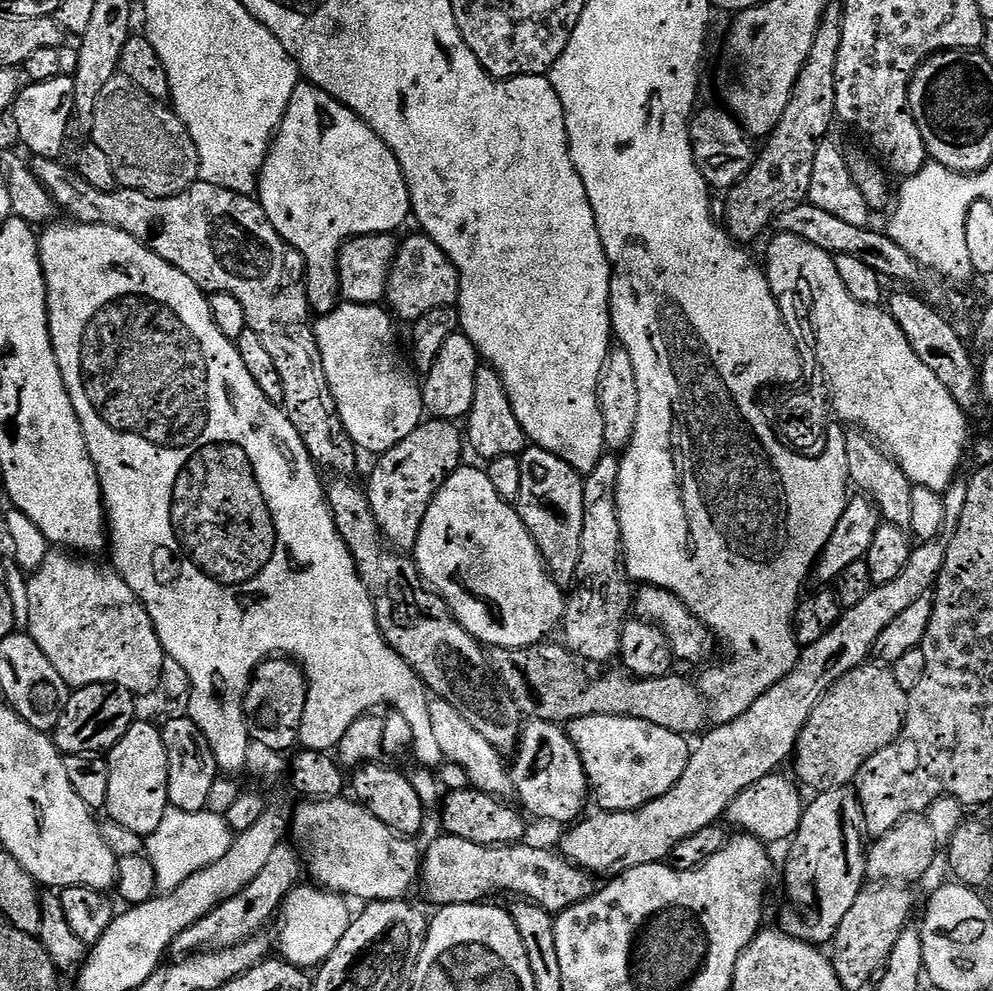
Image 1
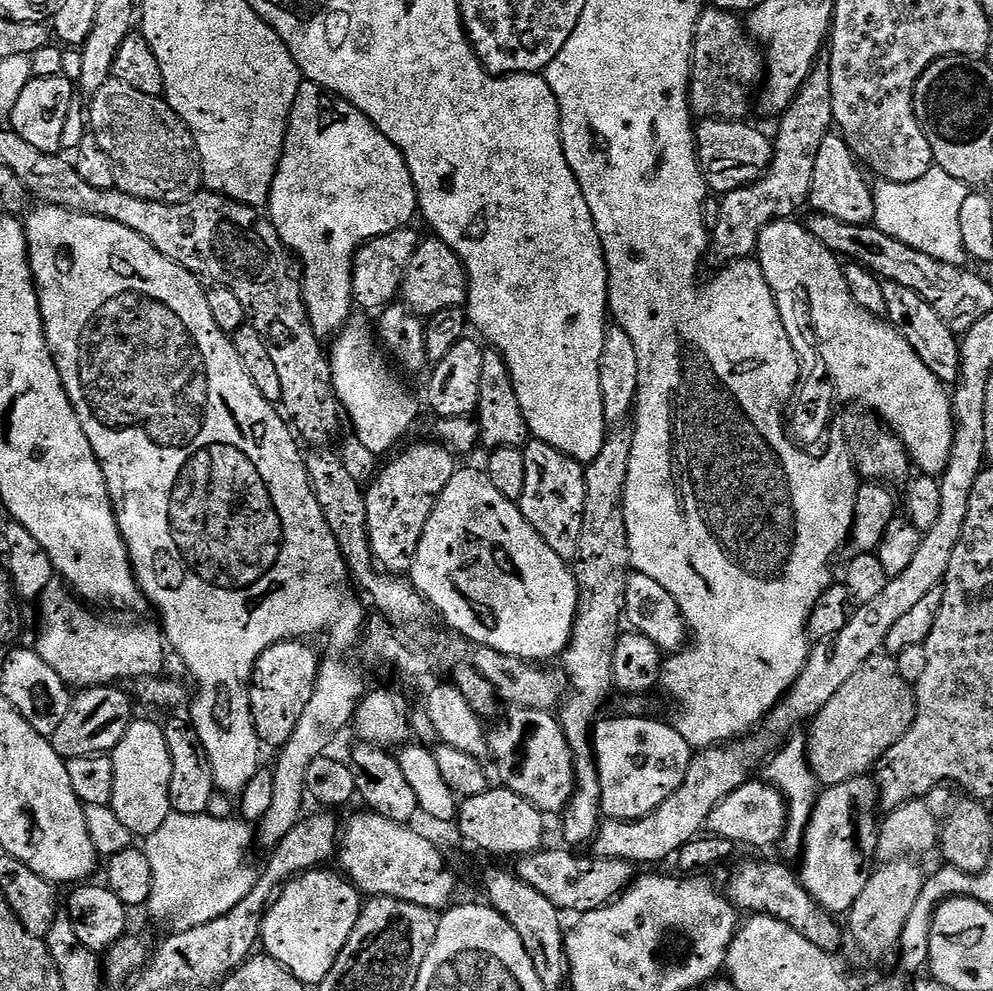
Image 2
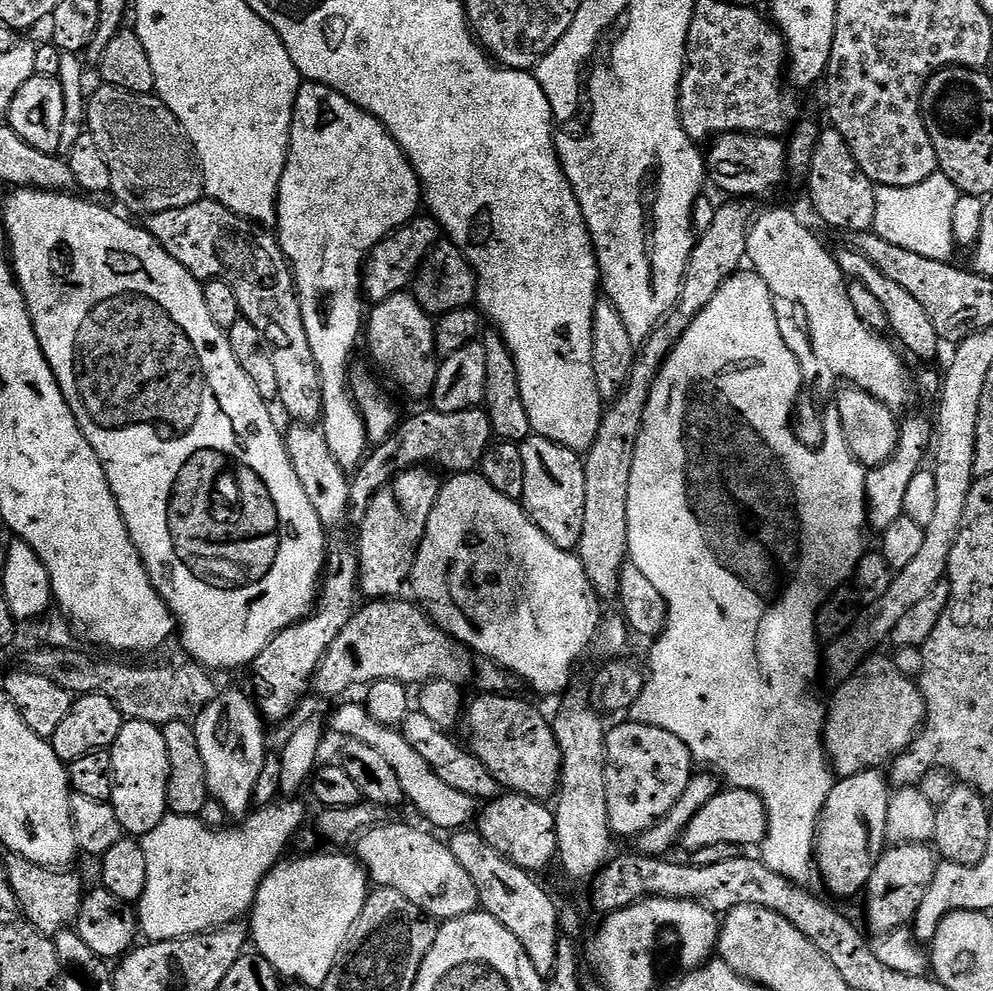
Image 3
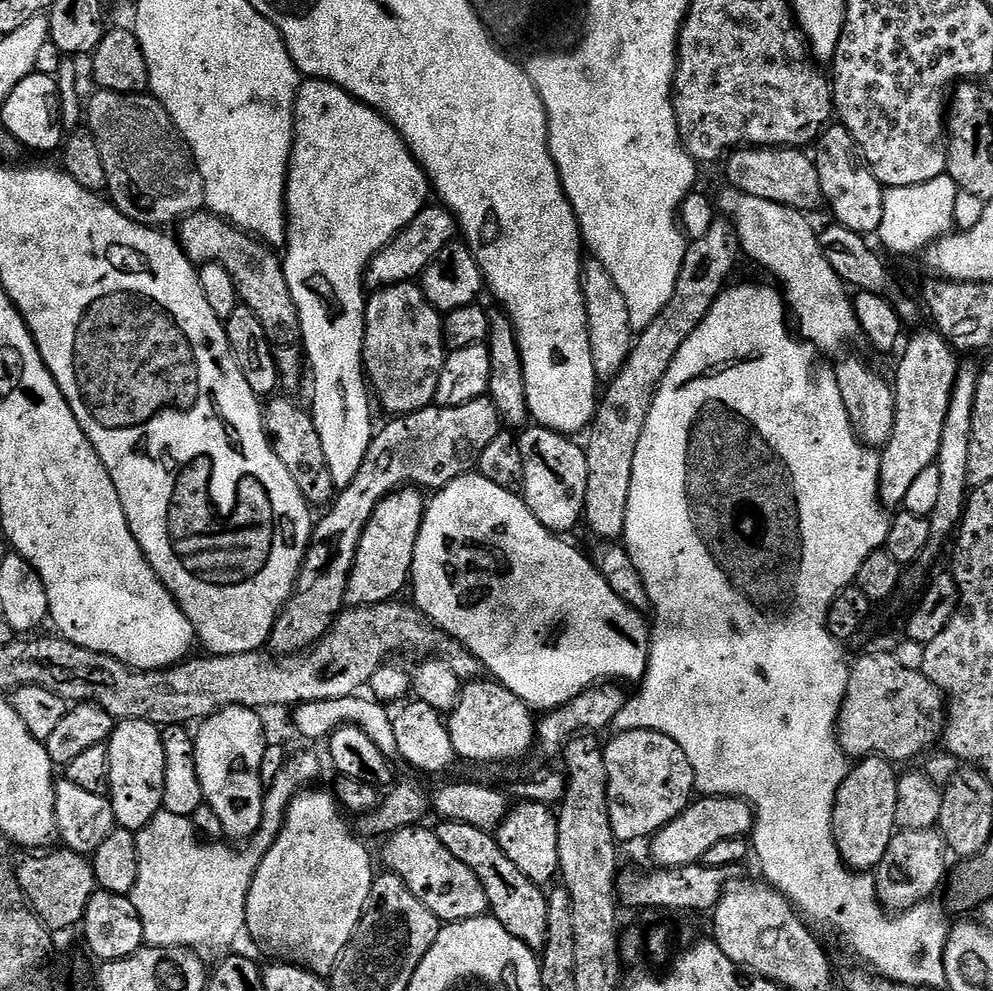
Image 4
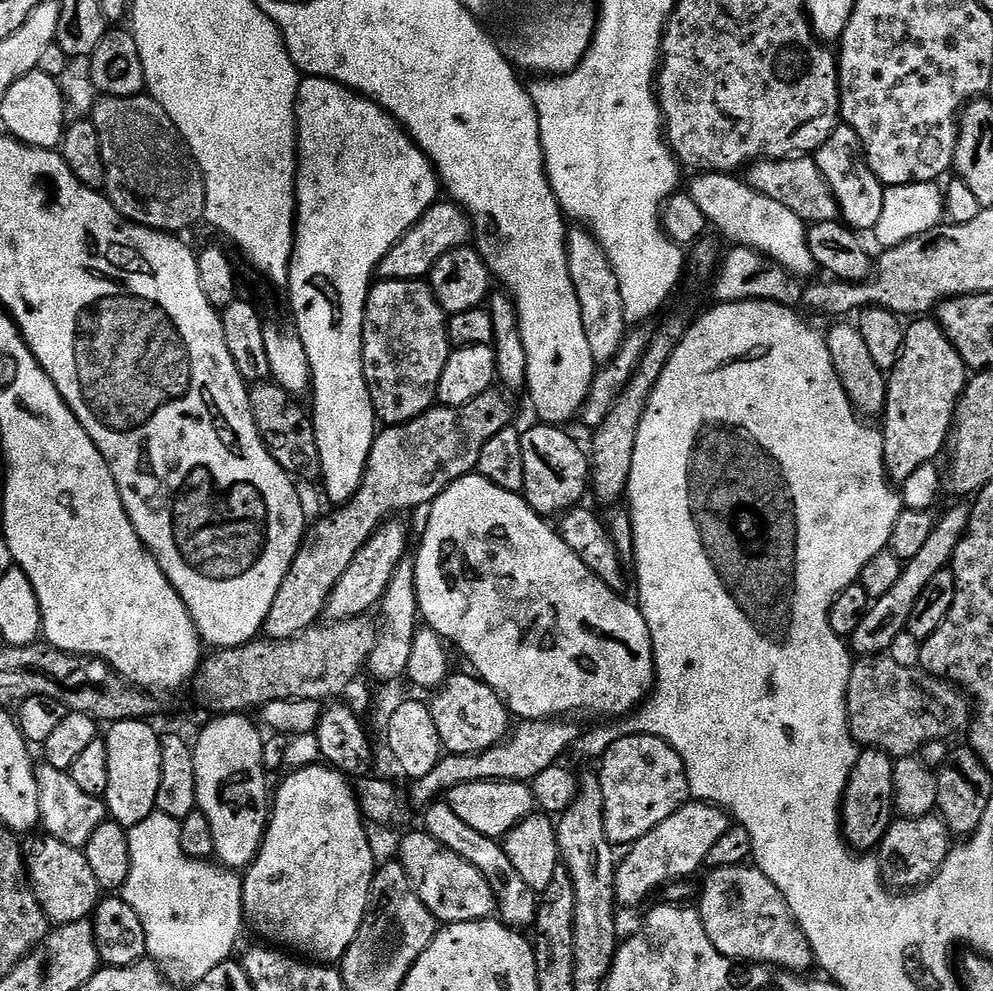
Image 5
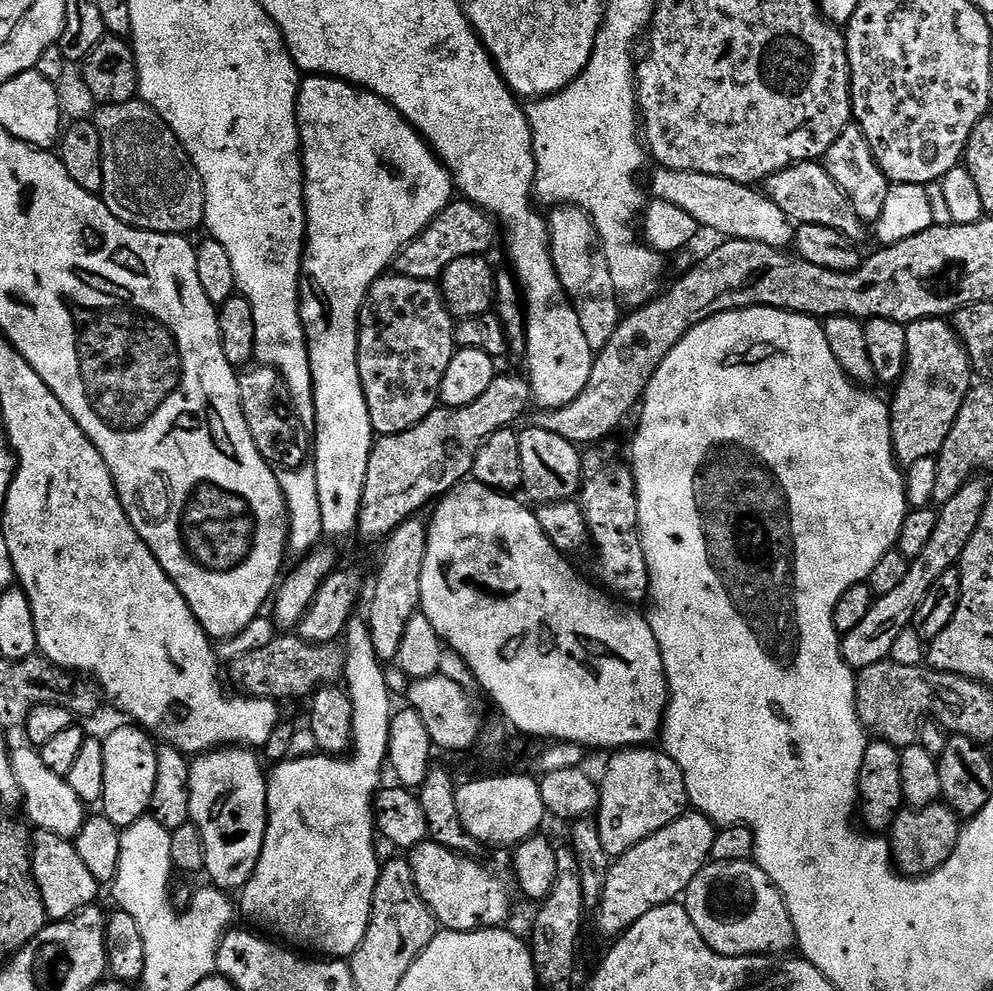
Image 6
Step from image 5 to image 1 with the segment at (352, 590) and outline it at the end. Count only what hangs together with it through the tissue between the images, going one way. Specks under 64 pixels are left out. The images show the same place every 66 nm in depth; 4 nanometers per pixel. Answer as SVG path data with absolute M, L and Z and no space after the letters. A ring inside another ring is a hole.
M425 419L414 434L402 438L398 446L379 453L372 477L366 483L370 510L378 518L380 535L397 550L415 549L426 510L438 494L438 490L462 466L460 460L466 453L466 436L451 420Z

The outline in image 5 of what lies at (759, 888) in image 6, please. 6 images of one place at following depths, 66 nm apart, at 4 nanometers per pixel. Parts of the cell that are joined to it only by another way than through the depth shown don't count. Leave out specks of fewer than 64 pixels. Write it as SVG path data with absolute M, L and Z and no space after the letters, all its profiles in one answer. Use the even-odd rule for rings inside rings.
M755 866L713 868L707 874L709 876L704 880L704 889L701 892L699 889L698 892L698 900L700 896L698 911L710 942L714 942L714 946L723 956L737 962L766 964L797 974L807 973L809 971L807 968L813 967L812 947L806 934L802 934L786 898L782 898L778 886L774 886L774 882L766 878L766 874L762 874Z

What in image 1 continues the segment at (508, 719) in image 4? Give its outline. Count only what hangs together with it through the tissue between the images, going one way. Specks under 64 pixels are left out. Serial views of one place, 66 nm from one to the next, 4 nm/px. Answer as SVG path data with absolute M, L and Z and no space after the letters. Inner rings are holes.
M529 719L523 725L514 759L516 761L510 764L512 786L529 817L537 816L552 824L571 826L585 815L584 807L588 800L590 804L588 775L574 742L561 725L548 720Z

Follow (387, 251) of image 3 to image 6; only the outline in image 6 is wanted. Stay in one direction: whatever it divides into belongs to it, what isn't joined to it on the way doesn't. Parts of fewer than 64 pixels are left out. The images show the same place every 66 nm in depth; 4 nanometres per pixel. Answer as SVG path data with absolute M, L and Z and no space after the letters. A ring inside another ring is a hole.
M456 198L424 227L422 234L415 236L396 255L394 272L397 276L436 282L446 270L446 266L450 266L450 262L467 256L484 256L491 250L495 240L498 240L498 228L493 217L483 208L477 208L463 198Z

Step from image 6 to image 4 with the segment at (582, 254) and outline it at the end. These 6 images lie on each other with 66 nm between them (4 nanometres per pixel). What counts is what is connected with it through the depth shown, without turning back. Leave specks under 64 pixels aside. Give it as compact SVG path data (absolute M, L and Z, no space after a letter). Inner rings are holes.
M595 258L585 259L580 281L588 319L590 358L594 358L594 374L597 381L611 382L622 370L622 366L626 366L626 358L630 358L632 353L634 333L630 322L630 310L626 310L626 298L622 298L622 290L614 286L614 278L606 274L602 262Z

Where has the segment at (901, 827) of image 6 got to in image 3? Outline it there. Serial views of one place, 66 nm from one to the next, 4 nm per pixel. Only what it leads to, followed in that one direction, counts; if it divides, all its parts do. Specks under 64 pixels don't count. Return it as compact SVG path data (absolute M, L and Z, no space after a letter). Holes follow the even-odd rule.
M892 844L885 847L870 874L870 882L862 896L869 930L887 934L901 931L905 926L911 925L918 914L922 898L926 898L926 890L930 890L936 867L937 853L928 844Z

